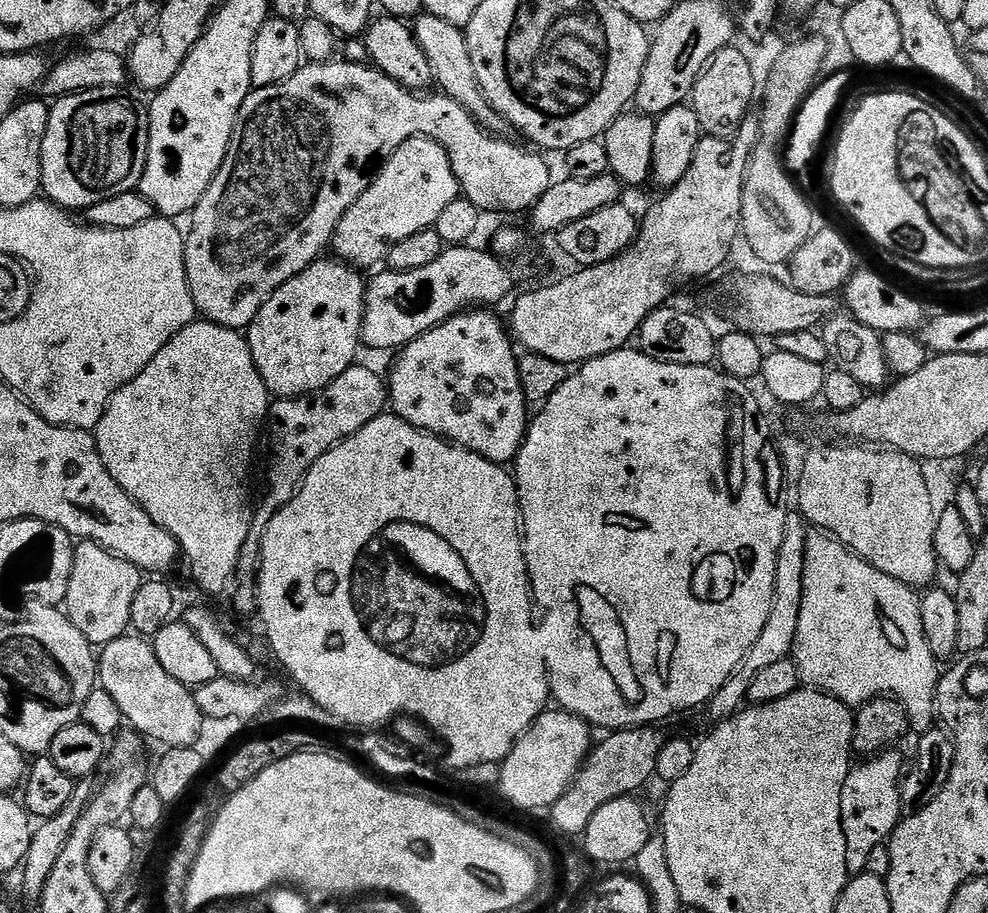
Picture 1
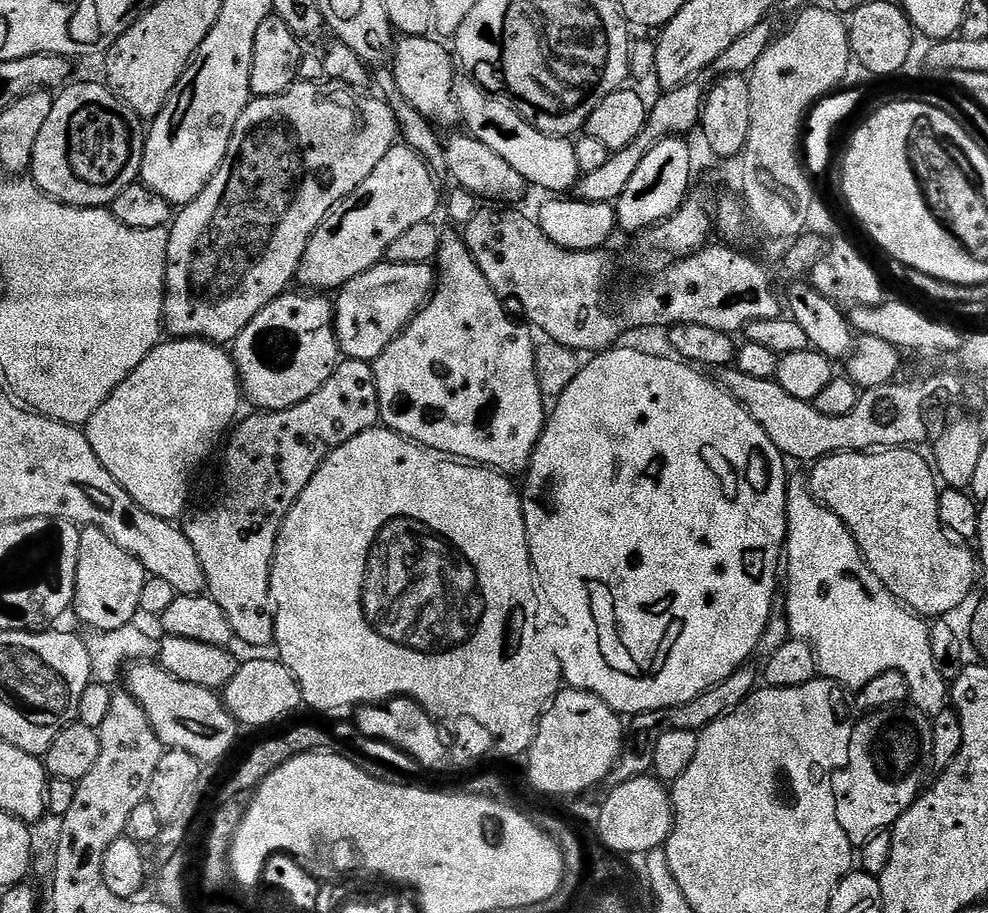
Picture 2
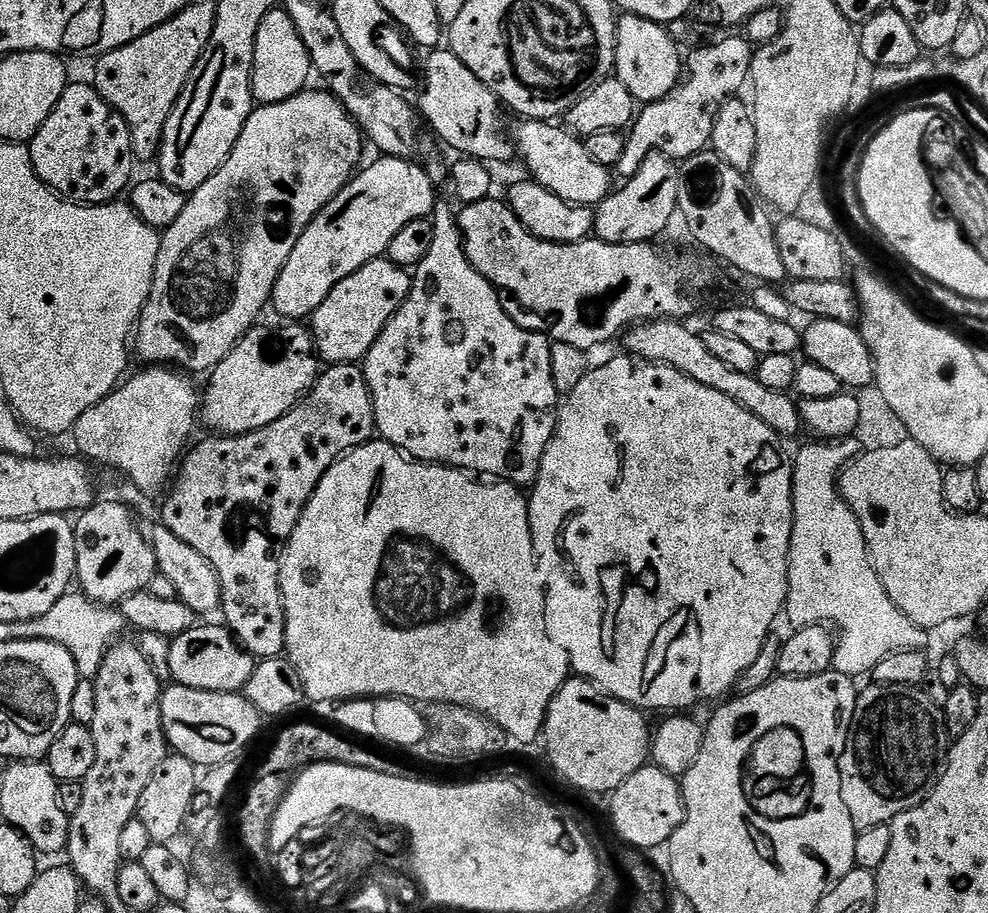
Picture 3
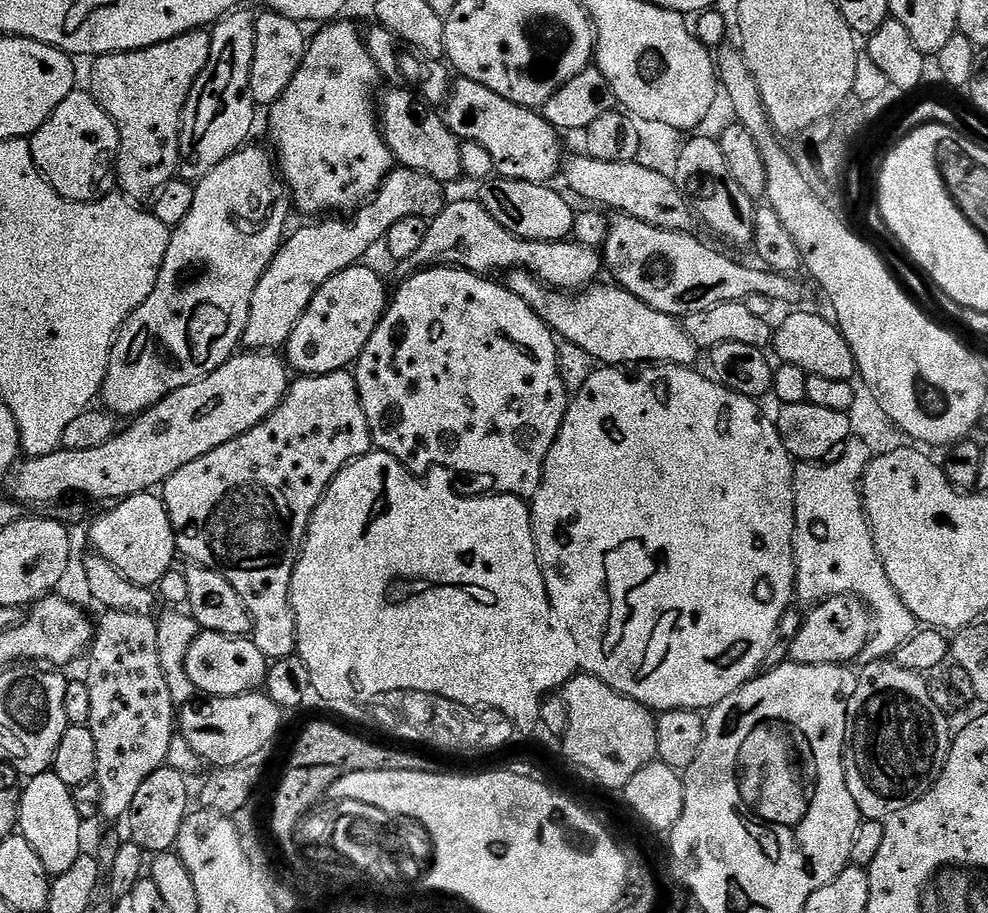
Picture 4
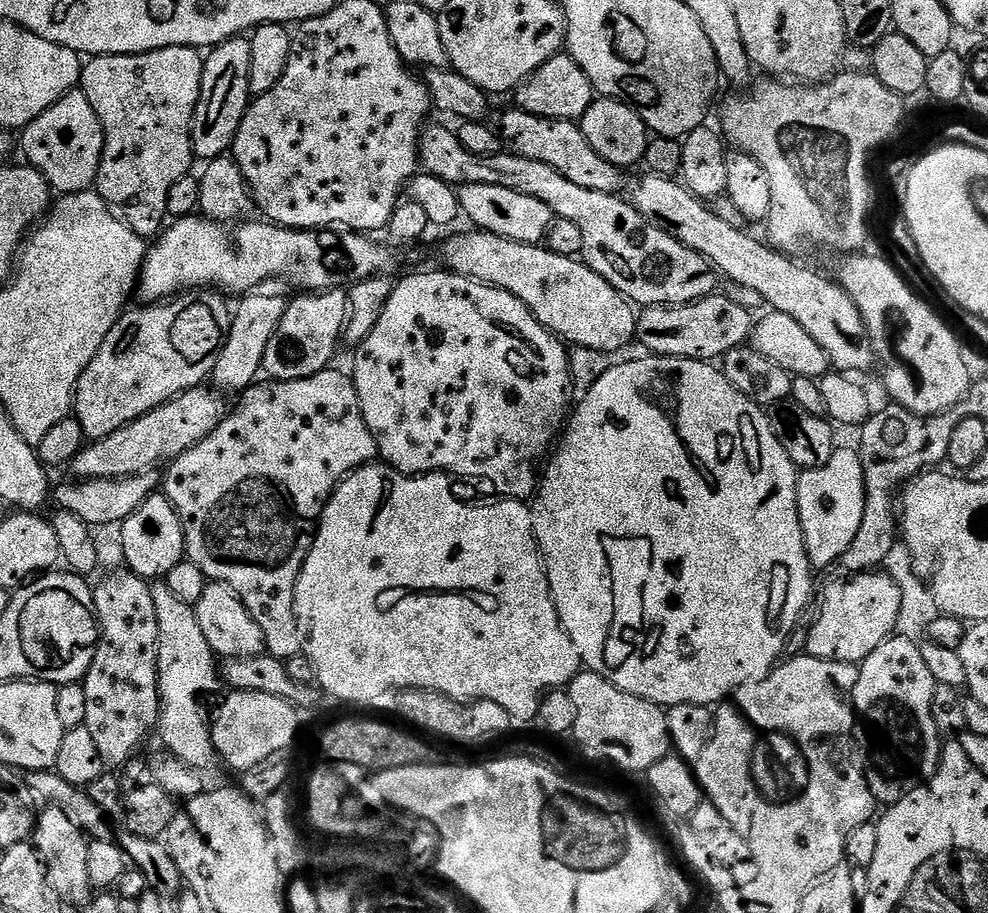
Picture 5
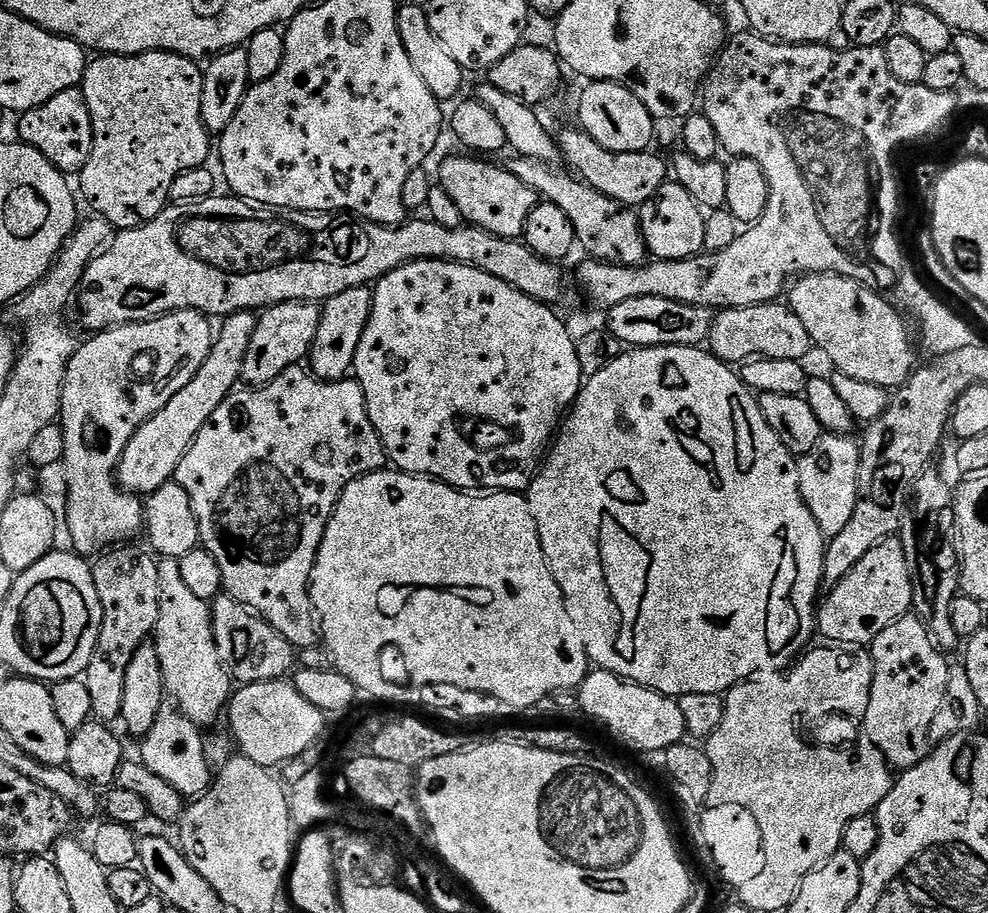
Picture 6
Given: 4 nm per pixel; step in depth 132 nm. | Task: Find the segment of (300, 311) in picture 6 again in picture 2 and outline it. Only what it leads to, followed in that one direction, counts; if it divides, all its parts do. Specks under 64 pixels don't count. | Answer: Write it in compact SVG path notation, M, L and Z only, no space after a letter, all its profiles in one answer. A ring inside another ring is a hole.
M381 262L346 282L334 296L336 337L349 360L373 361L404 333L404 328L427 304L436 287L438 272L432 264Z

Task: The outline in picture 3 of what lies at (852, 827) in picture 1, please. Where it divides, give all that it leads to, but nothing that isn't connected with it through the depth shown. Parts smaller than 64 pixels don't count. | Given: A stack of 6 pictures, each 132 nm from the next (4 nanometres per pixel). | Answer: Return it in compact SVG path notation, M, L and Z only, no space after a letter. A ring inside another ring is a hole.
M873 683L871 687L857 695L852 728L848 731L844 753L838 758L842 802L846 802L850 818L854 818L854 826L858 830L891 824L898 814L921 804L940 780L950 747L941 705L937 701L935 704L926 693L920 692L924 690L906 684Z

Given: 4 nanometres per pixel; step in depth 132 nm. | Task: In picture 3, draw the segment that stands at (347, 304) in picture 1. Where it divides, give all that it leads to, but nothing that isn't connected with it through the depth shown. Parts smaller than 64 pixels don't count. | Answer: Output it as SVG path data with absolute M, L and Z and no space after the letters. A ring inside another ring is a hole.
M280 322L277 328L260 328L261 326L254 326L248 331L240 341L230 350L230 354L226 354L226 358L222 358L222 362L218 362L215 368L211 369L210 375L207 377L208 389L203 389L202 403L198 413L199 419L208 428L213 428L213 433L223 434L226 436L241 436L247 432L254 430L262 430L266 426L270 426L270 422L278 422L278 418L282 418L282 414L286 414L291 410L295 404L300 403L301 400L307 396L312 387L316 385L316 377L322 371L321 361L316 354L316 344L312 340L311 331L303 323L300 322Z

